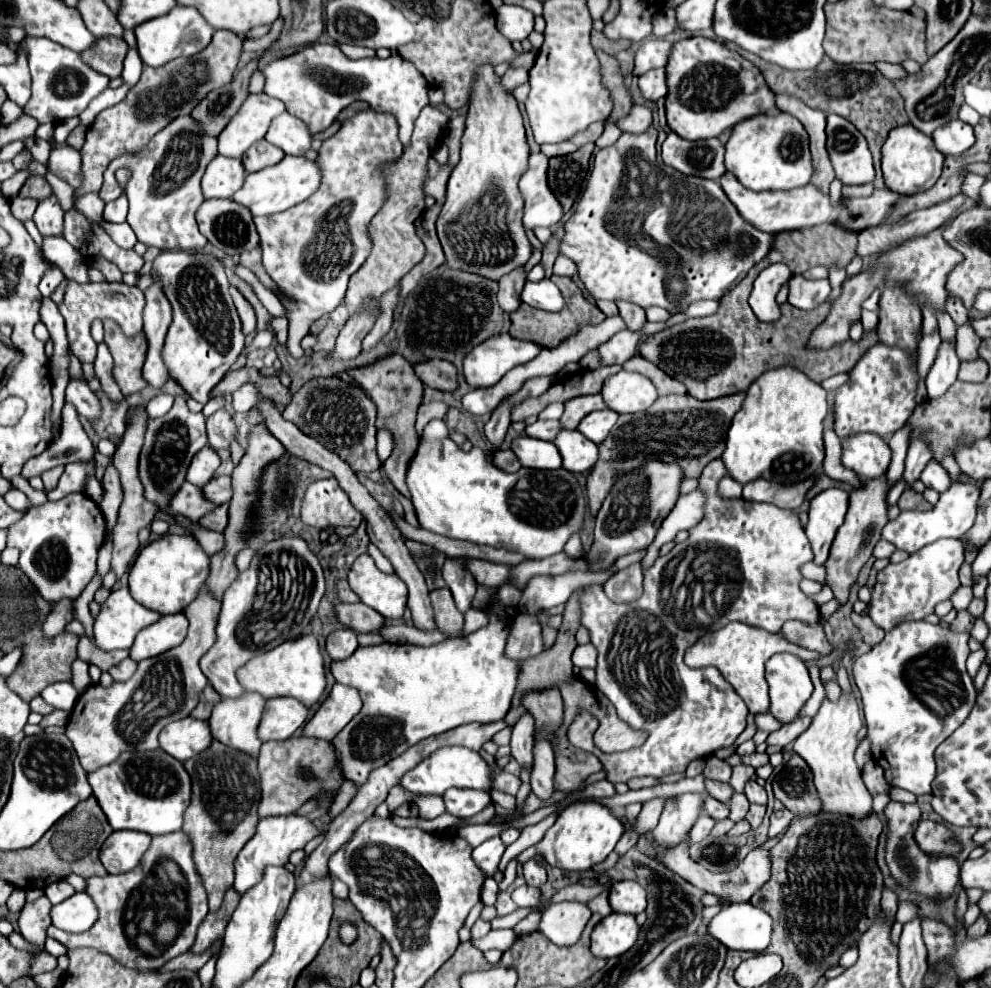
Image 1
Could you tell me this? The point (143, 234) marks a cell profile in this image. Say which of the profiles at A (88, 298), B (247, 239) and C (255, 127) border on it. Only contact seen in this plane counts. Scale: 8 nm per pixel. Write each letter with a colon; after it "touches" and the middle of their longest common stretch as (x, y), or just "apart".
A: apart
B: touches (197, 222)
C: touches (217, 145)

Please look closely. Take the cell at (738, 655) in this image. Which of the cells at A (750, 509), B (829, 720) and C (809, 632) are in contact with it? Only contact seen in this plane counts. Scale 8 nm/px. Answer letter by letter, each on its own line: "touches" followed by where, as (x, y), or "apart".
A: touches (715, 666)
B: apart
C: touches (799, 644)

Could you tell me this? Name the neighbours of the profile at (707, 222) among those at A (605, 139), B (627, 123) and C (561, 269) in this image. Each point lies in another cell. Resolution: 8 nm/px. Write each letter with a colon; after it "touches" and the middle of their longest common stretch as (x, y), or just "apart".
A: touches (611, 144)
B: touches (638, 133)
C: touches (571, 260)

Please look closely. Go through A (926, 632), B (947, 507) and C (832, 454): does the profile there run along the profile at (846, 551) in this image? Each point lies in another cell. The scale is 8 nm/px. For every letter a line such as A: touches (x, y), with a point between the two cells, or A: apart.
A: apart
B: touches (883, 528)
C: touches (860, 487)

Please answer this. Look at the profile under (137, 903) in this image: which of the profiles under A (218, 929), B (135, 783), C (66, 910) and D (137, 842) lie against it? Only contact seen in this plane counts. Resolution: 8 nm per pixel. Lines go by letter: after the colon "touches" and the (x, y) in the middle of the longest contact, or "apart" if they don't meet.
A: touches (197, 930)
B: touches (166, 833)
C: touches (90, 927)
D: touches (137, 864)

